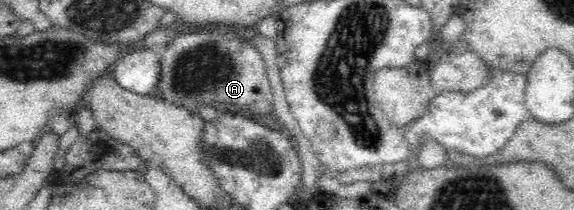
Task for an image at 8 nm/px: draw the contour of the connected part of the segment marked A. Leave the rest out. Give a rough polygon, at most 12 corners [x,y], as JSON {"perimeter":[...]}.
{"perimeter":[[183,29],[153,97],[267,116],[261,55],[237,30]]}

